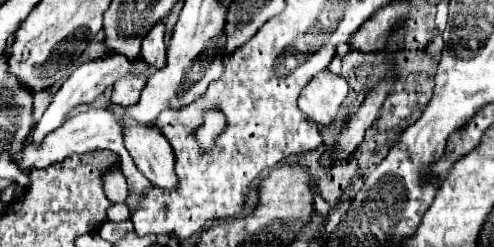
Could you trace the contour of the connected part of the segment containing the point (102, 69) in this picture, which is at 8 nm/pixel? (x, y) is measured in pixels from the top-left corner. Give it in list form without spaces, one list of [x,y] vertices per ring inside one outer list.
[[[107,55],[105,59],[87,61],[87,63],[79,65],[79,67],[73,71],[73,75],[61,85],[61,89],[57,91],[57,95],[53,97],[51,105],[49,105],[47,111],[43,113],[39,125],[33,129],[31,137],[39,143],[49,131],[53,131],[55,127],[59,127],[59,125],[65,121],[65,115],[67,115],[73,107],[77,107],[77,105],[81,105],[81,103],[91,103],[95,97],[99,97],[107,87],[111,87],[117,79],[125,77],[127,73],[133,73],[133,75],[145,73],[145,75],[147,75],[147,73],[149,73],[149,65],[147,65],[145,61],[141,61],[141,59],[137,59],[137,61],[129,61],[129,59],[125,59],[123,55]]]

